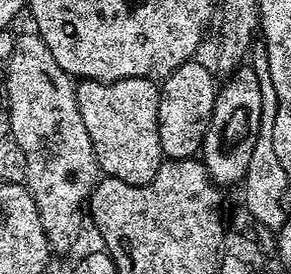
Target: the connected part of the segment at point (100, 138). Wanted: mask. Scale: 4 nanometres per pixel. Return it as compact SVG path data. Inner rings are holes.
M139 76L125 80L80 80L76 84L76 101L94 146L96 165L104 176L145 184L158 174L165 154L158 138L160 89L155 79Z

